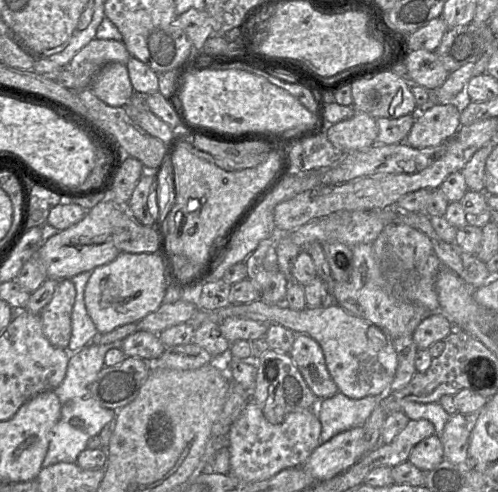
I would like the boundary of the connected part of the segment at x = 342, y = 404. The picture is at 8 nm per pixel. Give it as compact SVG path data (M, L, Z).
M338 391L331 398L320 400L317 405L317 415L322 425L319 445L341 432L363 427L381 398L367 396L350 399Z

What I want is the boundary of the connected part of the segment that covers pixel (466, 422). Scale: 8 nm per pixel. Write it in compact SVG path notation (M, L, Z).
M478 413L450 416L439 436L444 450L444 459L453 464L465 464L475 469L475 462L468 455L471 432L477 422Z

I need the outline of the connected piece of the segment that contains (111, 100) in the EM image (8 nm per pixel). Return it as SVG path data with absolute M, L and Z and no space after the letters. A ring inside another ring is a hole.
M108 63L94 77L89 88L110 106L125 106L134 93L126 64Z

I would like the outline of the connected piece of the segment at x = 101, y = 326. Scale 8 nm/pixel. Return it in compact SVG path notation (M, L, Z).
M121 252L113 261L91 271L84 290L87 313L99 334L137 323L163 303L169 287L160 257L154 253Z

